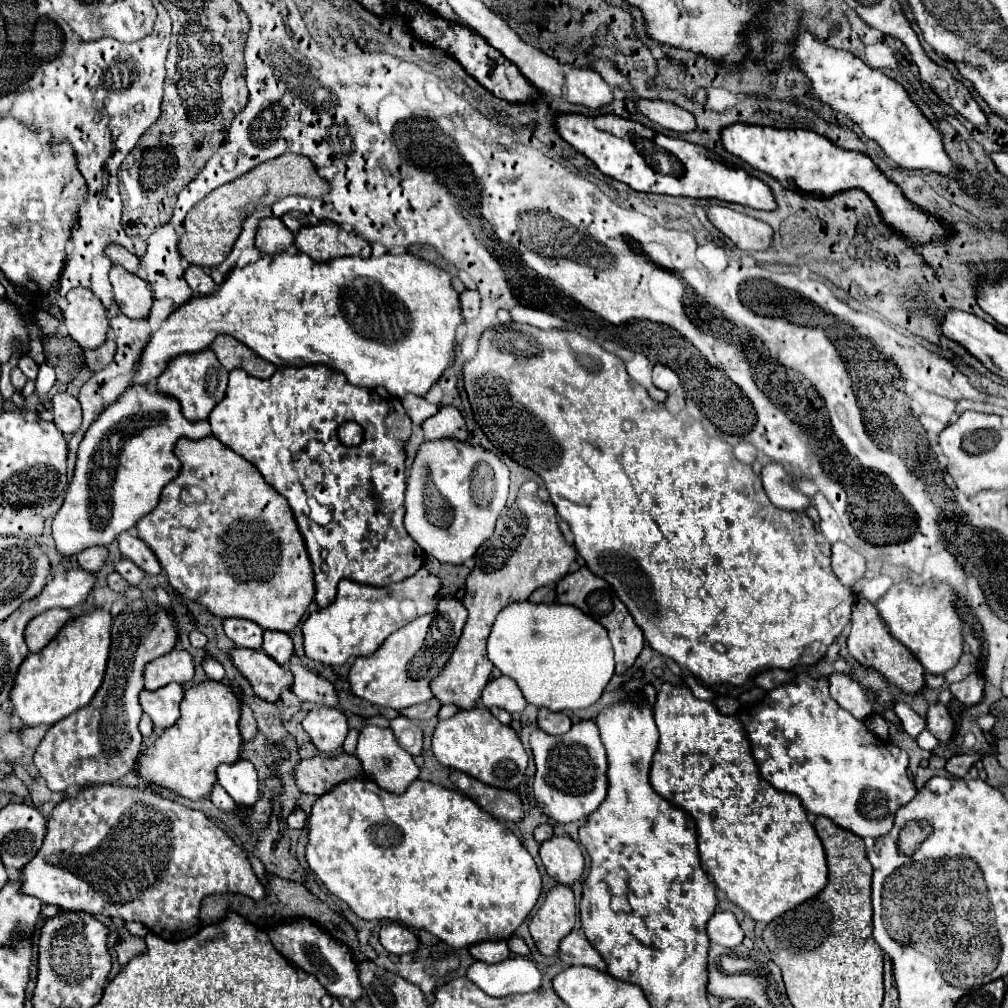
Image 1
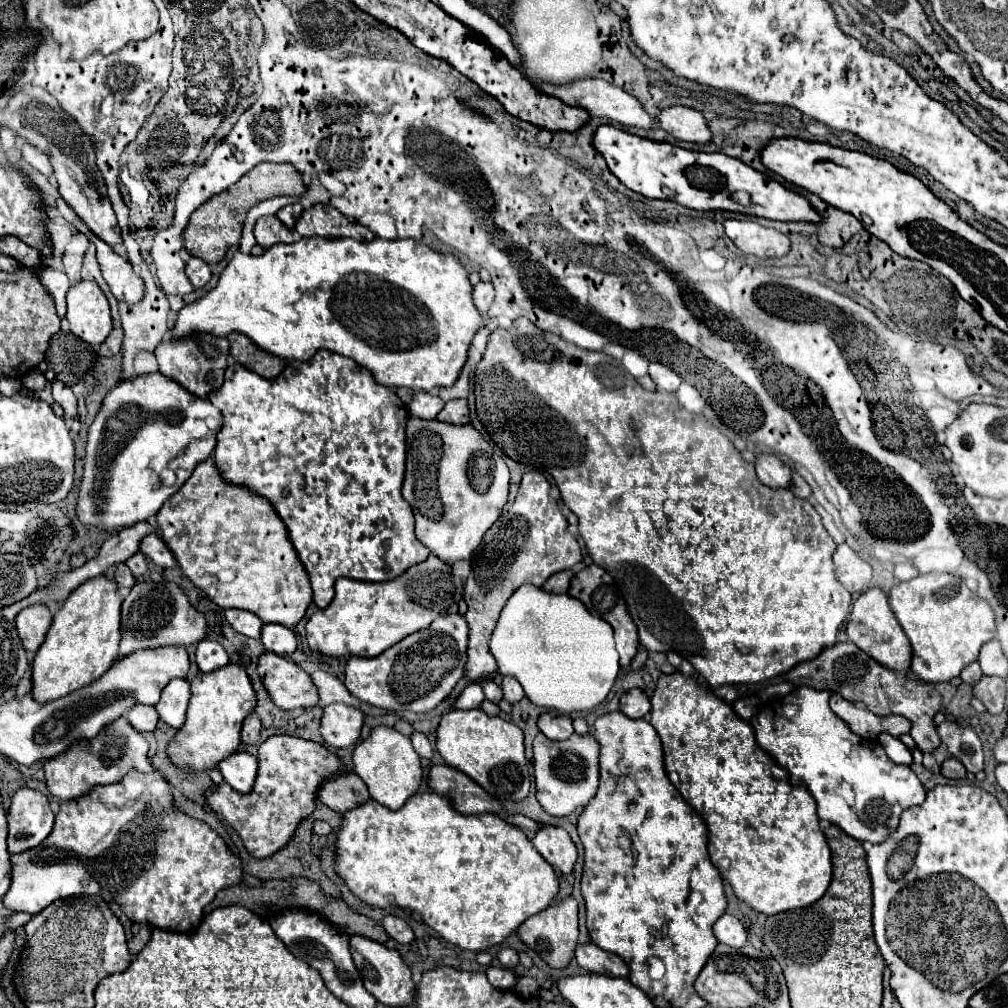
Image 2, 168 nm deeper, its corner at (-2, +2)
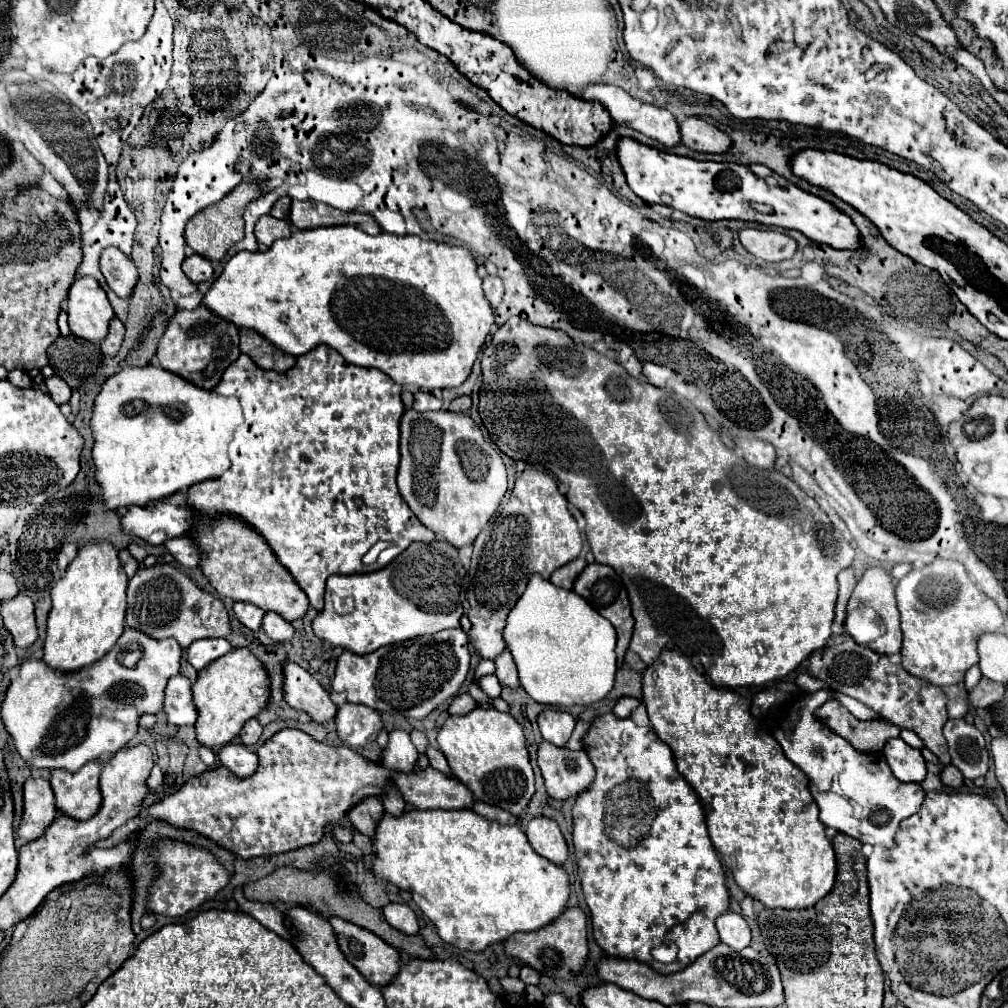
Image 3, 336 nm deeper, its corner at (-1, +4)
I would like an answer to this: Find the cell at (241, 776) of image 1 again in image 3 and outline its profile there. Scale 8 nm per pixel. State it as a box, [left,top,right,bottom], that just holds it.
[218,744,258,778]

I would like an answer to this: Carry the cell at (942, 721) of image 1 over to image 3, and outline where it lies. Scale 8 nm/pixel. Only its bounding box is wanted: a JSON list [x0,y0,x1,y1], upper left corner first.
[944,720,988,780]

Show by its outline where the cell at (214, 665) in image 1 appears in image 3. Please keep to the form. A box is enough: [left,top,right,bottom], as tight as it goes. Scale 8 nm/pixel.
[188,638,232,670]

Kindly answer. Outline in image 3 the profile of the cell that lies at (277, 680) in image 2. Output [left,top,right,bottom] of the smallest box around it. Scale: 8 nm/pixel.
[284,662,338,724]

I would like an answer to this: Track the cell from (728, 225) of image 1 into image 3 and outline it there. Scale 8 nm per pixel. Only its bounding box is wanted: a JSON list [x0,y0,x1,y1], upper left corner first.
[740,230,796,262]

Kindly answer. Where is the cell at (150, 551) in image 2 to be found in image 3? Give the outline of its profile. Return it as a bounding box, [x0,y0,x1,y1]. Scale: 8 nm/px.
[164,538,200,568]

